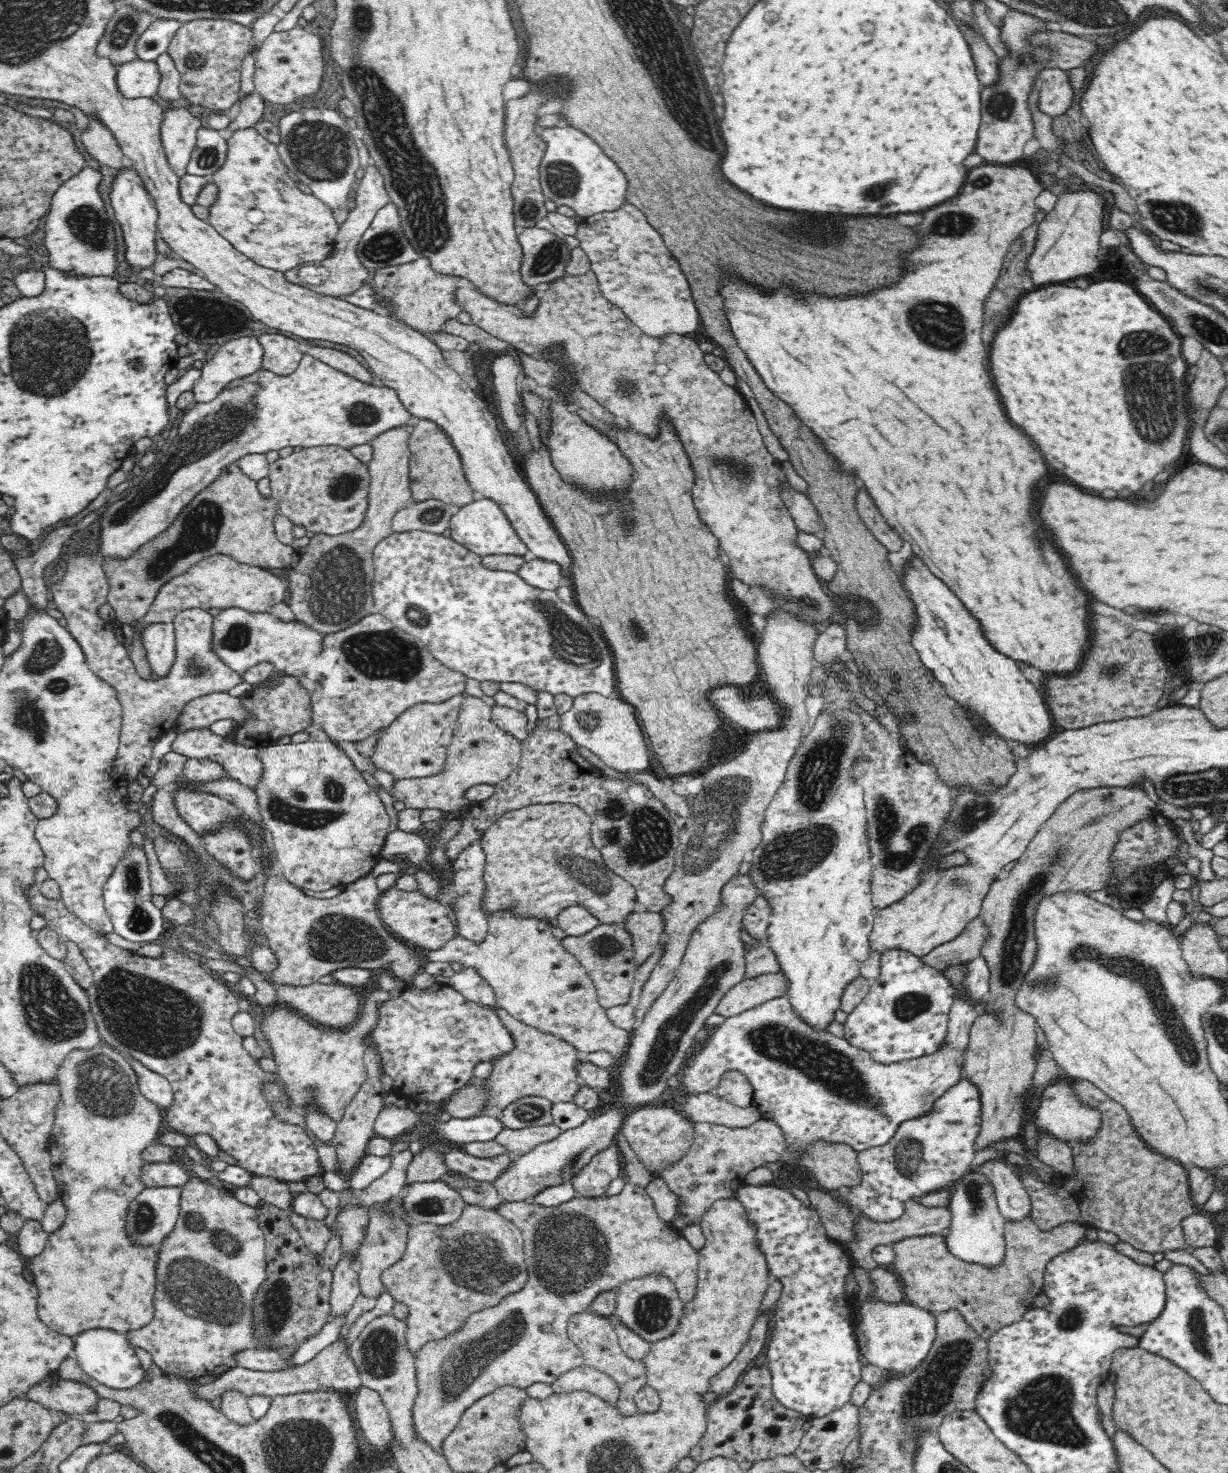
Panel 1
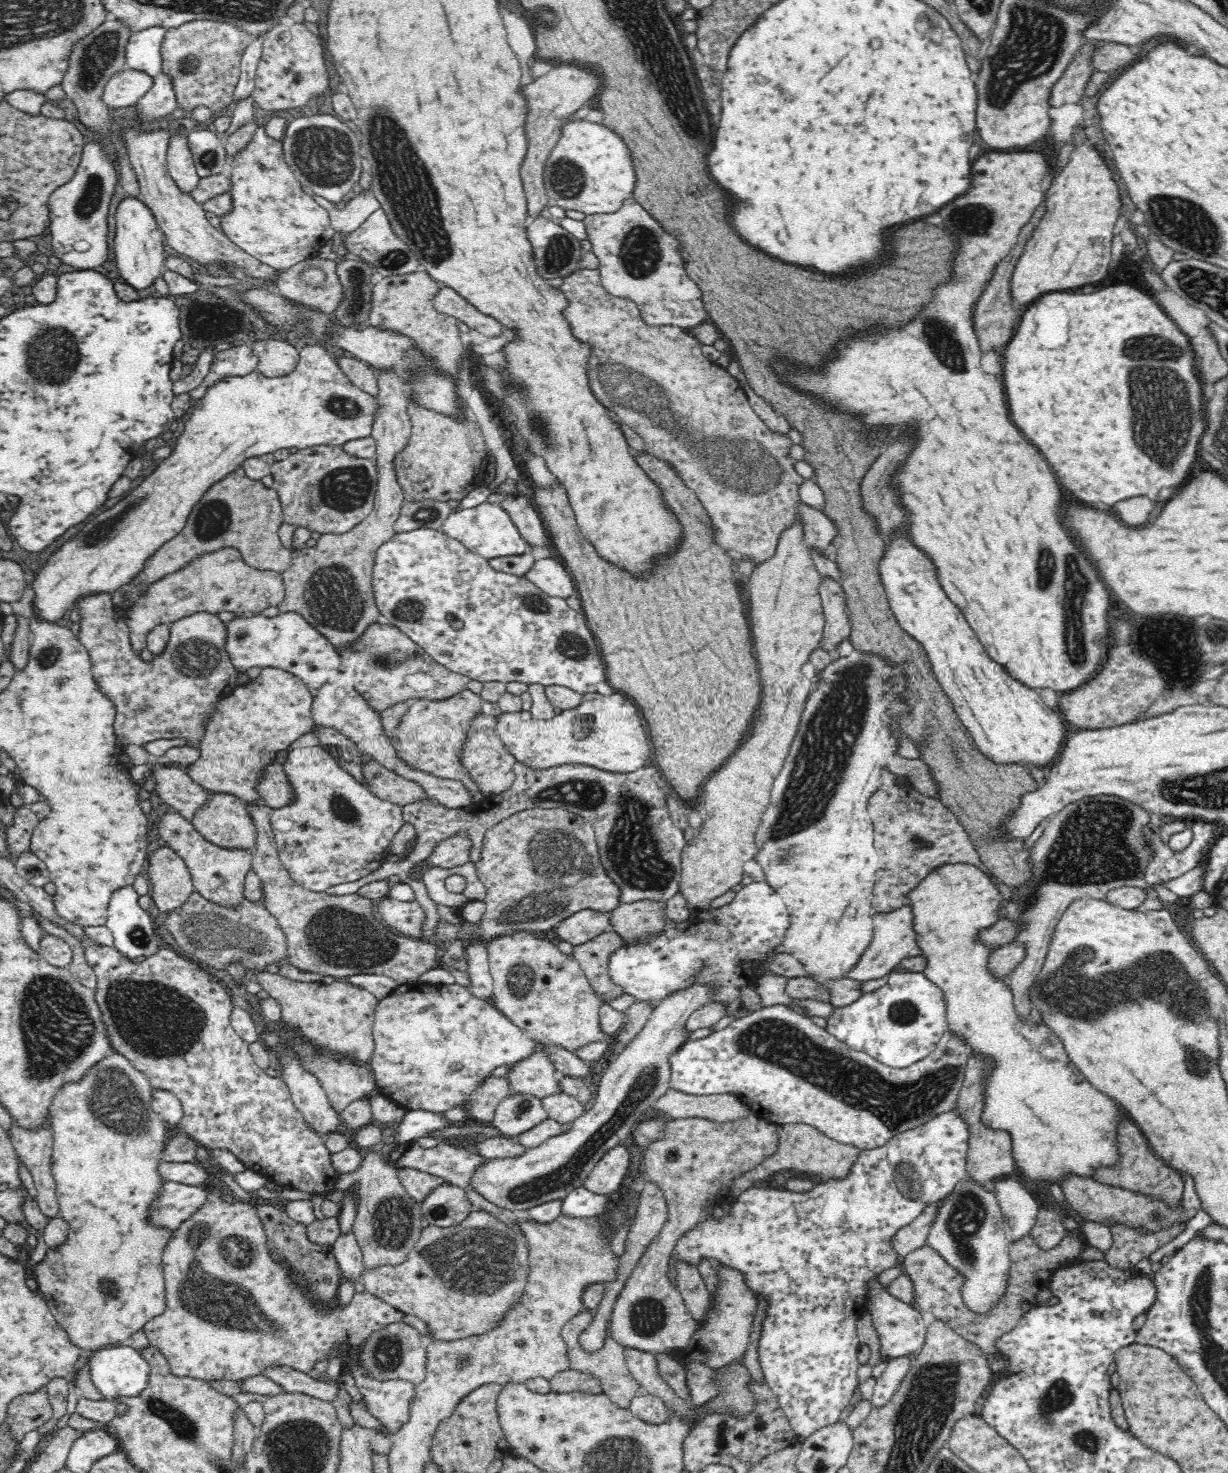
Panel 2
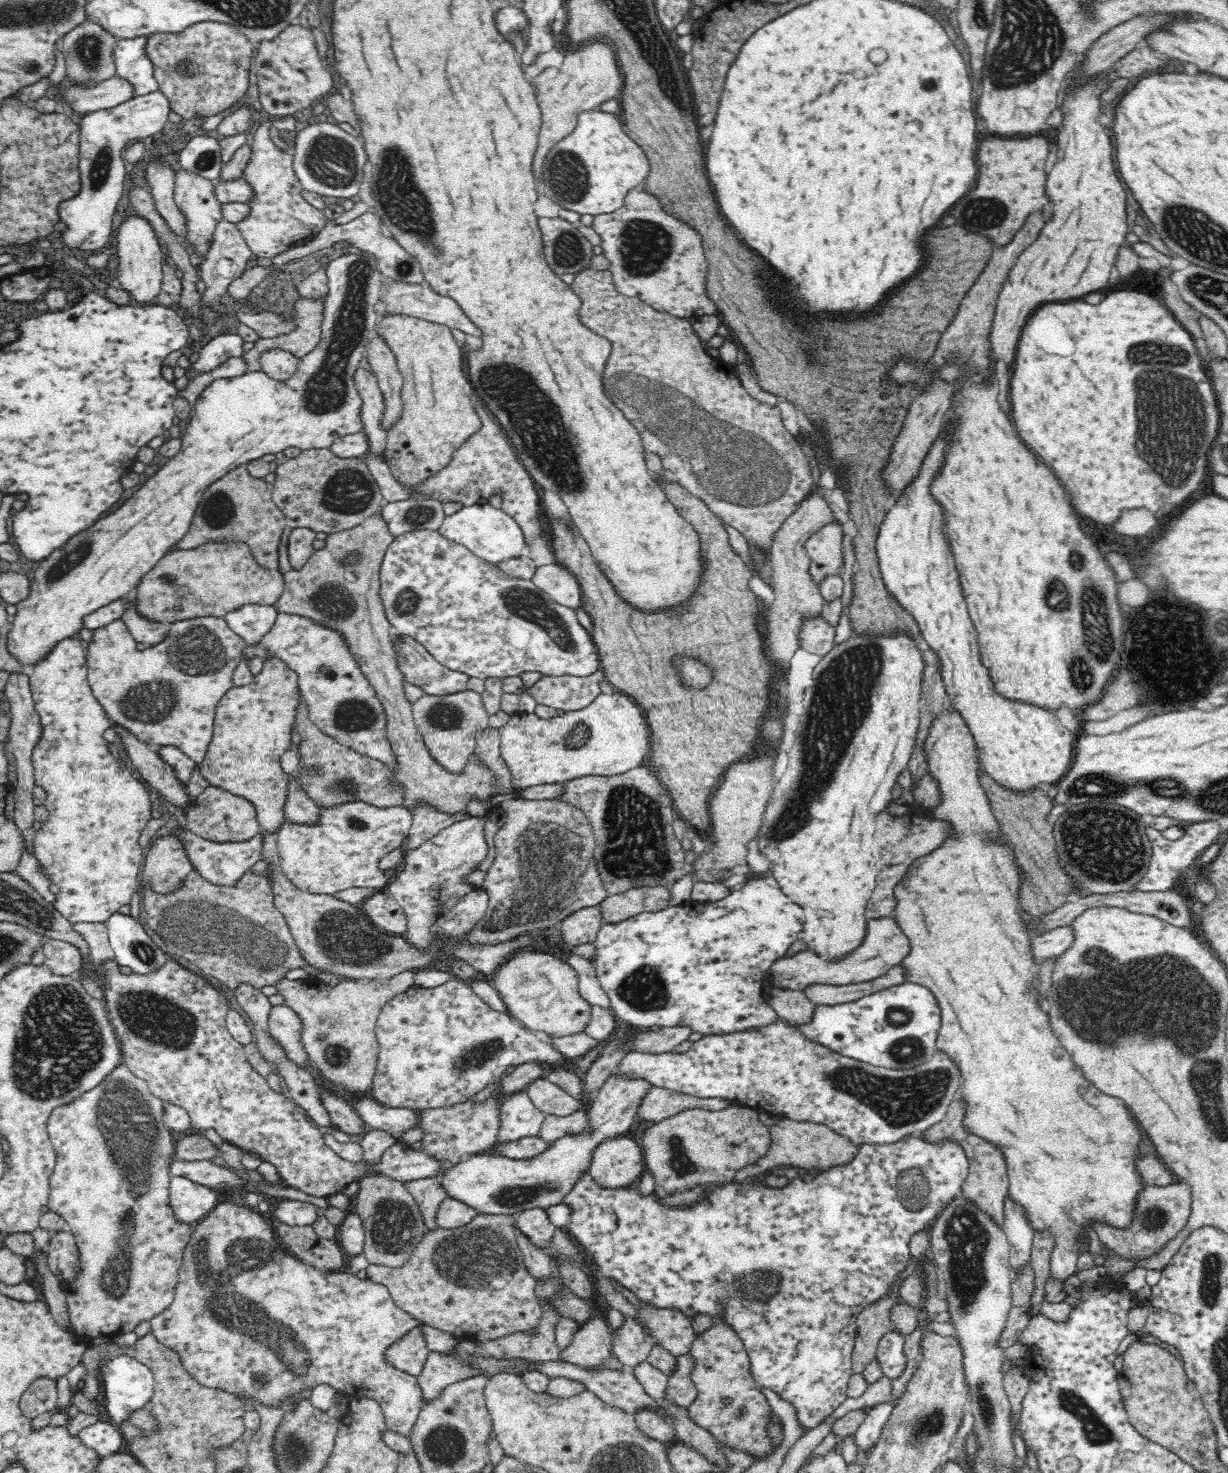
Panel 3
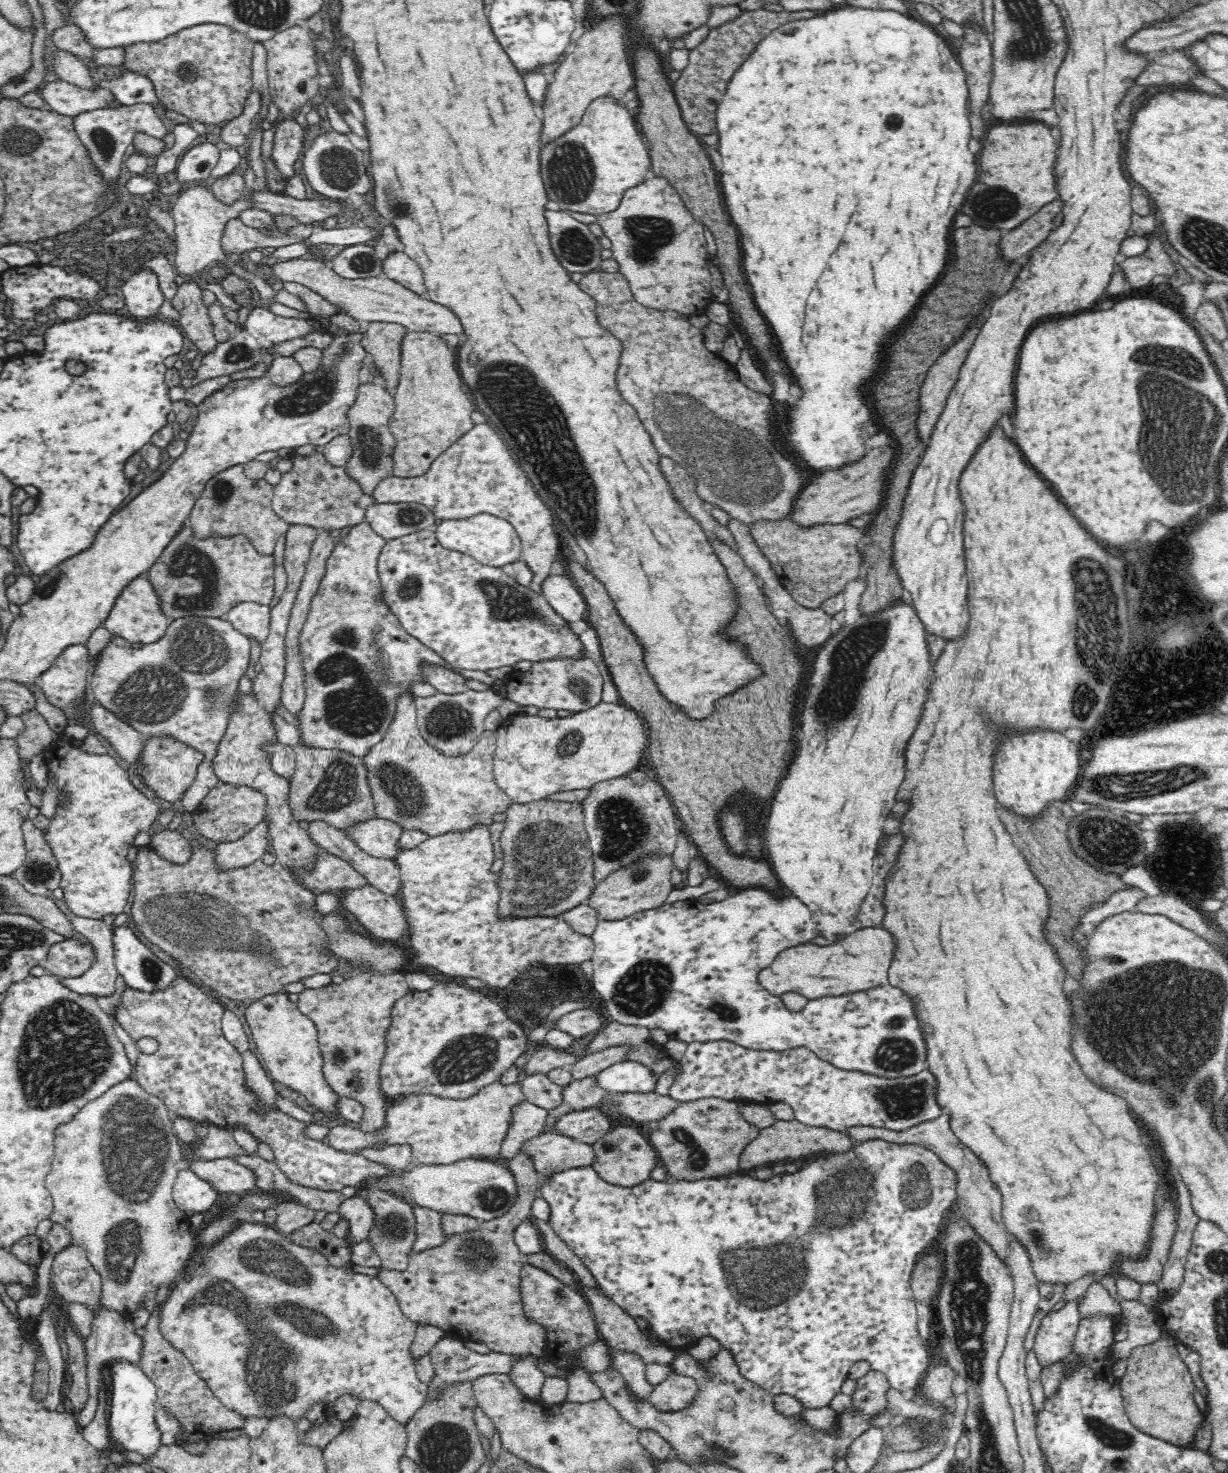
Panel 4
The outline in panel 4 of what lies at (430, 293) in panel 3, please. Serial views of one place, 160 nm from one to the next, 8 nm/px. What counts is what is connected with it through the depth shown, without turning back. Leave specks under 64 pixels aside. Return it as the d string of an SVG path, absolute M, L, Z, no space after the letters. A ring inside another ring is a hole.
M279 260L270 270L280 282L296 282L322 295L336 307L342 307L358 322L390 322L405 326L408 331L430 332L434 335L462 334L462 324L450 308L430 298L412 293L412 290L384 275L368 279L346 279L339 276L321 260Z

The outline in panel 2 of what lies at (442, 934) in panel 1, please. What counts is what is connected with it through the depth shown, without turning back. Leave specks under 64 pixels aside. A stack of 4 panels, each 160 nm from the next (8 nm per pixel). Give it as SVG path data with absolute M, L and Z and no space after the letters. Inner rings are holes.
M384 897L376 904L378 906L378 918L380 918L389 930L404 937L422 939L426 912L420 903L414 900L408 902Z

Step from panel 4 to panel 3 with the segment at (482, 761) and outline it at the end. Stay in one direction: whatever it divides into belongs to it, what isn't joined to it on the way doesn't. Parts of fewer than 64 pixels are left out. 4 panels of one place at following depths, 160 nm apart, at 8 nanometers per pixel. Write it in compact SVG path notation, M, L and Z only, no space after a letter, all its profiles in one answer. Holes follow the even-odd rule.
M378 510L370 518L355 526L348 531L340 531L329 534L325 539L325 546L321 550L314 550L312 556L308 558L308 562L302 568L294 568L290 564L290 568L284 575L285 585L284 592L280 595L278 601L275 602L275 609L279 613L299 614L312 621L338 631L344 637L344 643L348 647L348 651L352 657L356 659L356 663L360 667L362 673L370 681L372 690L376 693L376 697L380 699L387 722L387 739L392 745L392 749L398 759L398 768L394 771L394 777L400 781L400 785L404 785L406 795L404 795L404 807L410 811L415 805L416 800L425 800L432 807L436 807L438 811L448 814L462 813L466 811L465 807L468 800L475 796L479 800L493 799L499 796L499 789L495 784L494 774L488 769L483 768L481 764L474 762L474 758L469 762L468 768L464 770L464 774L449 774L443 770L429 754L426 743L422 739L422 735L416 730L414 722L412 703L410 703L404 695L404 679L402 673L396 665L396 651L392 645L392 628L386 613L384 605L380 598L380 564L384 558L386 550L393 542L395 536L391 534L387 527L387 522Z

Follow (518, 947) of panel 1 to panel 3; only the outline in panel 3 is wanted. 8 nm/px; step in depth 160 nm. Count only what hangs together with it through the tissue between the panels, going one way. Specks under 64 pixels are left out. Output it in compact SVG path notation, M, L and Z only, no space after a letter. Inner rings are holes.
M520 948L496 968L490 979L505 1004L505 1012L518 1018L528 1031L562 1038L584 1033L592 1020L593 1005L580 996L578 973L566 960L550 953Z

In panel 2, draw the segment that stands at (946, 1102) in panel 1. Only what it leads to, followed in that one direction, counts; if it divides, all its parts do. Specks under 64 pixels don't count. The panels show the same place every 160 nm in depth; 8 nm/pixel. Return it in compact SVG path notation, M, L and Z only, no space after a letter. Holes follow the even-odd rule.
M957 1107L948 1110L942 1114L936 1114L934 1118L928 1119L920 1126L914 1126L910 1130L904 1130L900 1134L895 1134L884 1146L872 1150L860 1150L855 1165L851 1173L845 1179L824 1180L824 1183L816 1185L811 1191L799 1193L788 1189L750 1187L742 1190L740 1196L733 1201L731 1211L721 1219L714 1219L710 1216L703 1223L698 1224L694 1230L684 1234L676 1248L674 1248L674 1261L682 1259L688 1263L698 1264L704 1257L712 1259L716 1263L722 1263L732 1267L745 1274L745 1281L752 1287L752 1291L758 1294L759 1299L766 1298L768 1308L763 1327L759 1338L759 1360L764 1372L765 1380L772 1392L776 1395L778 1405L782 1407L791 1427L797 1434L797 1443L800 1443L812 1431L826 1426L826 1424L839 1420L842 1412L850 1406L855 1391L858 1389L859 1382L859 1362L858 1350L861 1343L855 1338L857 1334L856 1322L866 1311L866 1294L868 1280L877 1278L877 1274L884 1270L889 1270L899 1266L899 1255L892 1249L889 1239L896 1235L900 1228L907 1227L920 1212L924 1206L930 1202L940 1202L956 1188L961 1181L971 1180L967 1169L967 1152L969 1148L970 1131L968 1123L963 1120L963 1114L957 1110Z

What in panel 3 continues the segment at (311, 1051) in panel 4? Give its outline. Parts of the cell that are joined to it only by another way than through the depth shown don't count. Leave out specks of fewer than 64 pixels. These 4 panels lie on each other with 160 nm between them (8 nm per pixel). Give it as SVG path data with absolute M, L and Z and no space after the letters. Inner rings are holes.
M284 1004L273 1006L269 1014L268 1029L292 1061L298 1064L306 1062L306 1051L300 1042L300 1017L296 1016L292 1008ZM325 1089L321 1090L320 1098L331 1118L332 1126L352 1137L362 1137L366 1134L365 1122L347 1101L344 1101L338 1095L327 1092Z

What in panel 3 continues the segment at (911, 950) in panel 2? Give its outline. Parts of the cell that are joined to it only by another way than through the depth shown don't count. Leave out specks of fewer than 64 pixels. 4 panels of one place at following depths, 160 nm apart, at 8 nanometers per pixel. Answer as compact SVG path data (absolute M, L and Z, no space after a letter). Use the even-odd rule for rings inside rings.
M874 918L868 920L866 936L863 943L844 957L841 961L825 961L812 951L801 951L790 957L780 957L770 968L773 987L788 988L792 990L804 990L808 984L832 984L834 986L849 985L874 980L886 974L892 966L901 964L910 954L910 942L896 924L894 918Z

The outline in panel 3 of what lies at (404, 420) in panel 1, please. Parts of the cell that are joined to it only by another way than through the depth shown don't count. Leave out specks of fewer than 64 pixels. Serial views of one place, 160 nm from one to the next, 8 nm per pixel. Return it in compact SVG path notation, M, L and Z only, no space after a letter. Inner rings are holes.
M362 251L331 260L327 275L329 293L321 340L314 350L299 358L296 372L282 381L274 380L260 370L211 382L193 403L190 422L182 435L178 453L114 512L68 538L60 549L42 560L31 578L28 598L16 605L17 613L7 636L7 649L20 665L34 665L56 642L72 638L82 628L82 618L86 614L92 614L118 598L130 596L140 579L188 532L203 492L213 482L266 454L278 454L290 446L300 450L331 448L336 439L363 430L363 401L353 376L360 366L360 358L366 355L379 320L382 274L376 257Z

